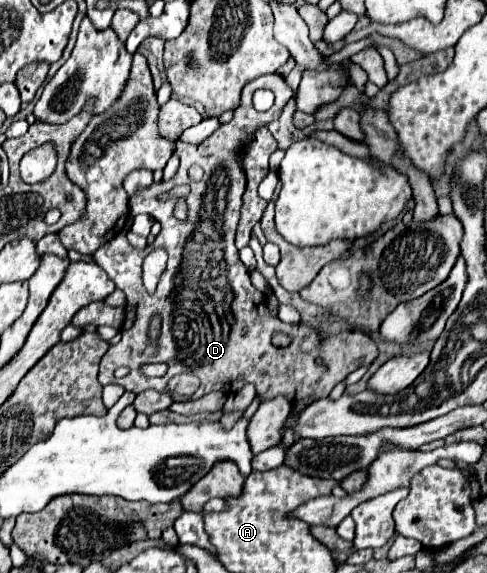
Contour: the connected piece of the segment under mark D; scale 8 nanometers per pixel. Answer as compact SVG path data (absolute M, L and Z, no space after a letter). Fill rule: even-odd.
M280 74L260 76L260 78L252 80L248 86L244 86L242 102L236 108L234 118L228 124L220 126L210 138L206 138L200 144L182 144L180 140L174 142L174 154L180 158L180 168L178 168L178 172L172 180L152 184L144 192L138 192L136 196L130 198L130 212L132 214L150 214L154 220L158 220L162 224L162 230L156 236L154 244L146 246L144 250L134 250L124 236L116 236L110 242L102 244L94 252L94 262L114 280L116 288L120 288L126 294L126 320L122 324L122 340L116 346L110 346L108 352L104 354L102 362L100 362L98 380L100 380L102 386L120 384L124 390L134 392L134 394L140 394L142 390L152 388L152 390L168 392L174 400L180 400L180 396L170 392L166 388L166 384L172 376L182 374L182 372L190 372L190 374L198 376L202 382L200 382L200 388L192 396L182 396L182 402L202 398L204 394L210 394L212 390L228 392L232 388L232 382L234 382L234 392L238 392L246 384L254 384L256 386L256 396L260 398L260 402L272 400L276 396L286 396L290 402L298 402L298 400L304 400L304 398L310 398L310 396L326 398L330 394L330 390L336 384L340 384L352 370L356 370L360 366L370 366L372 360L378 356L376 344L366 332L344 330L340 334L320 338L320 334L316 330L308 328L308 326L284 324L280 318L272 316L270 310L266 308L266 298L252 286L250 274L238 258L238 248L234 244L234 236L236 236L236 226L238 226L238 220L240 220L242 194L244 194L244 188L246 188L246 178L244 178L242 166L238 164L238 152L256 128L260 128L260 126L264 126L264 124L268 124L268 122L272 122L274 118L280 116L284 104L292 96L294 96L294 92L288 88L288 84L284 82L284 78ZM256 88L268 88L268 90L274 92L276 100L274 100L274 106L270 110L258 112L252 106L252 94L254 94ZM192 164L200 164L204 168L204 178L200 182L190 182L190 178L188 178L188 168ZM176 184L190 184L192 186L190 196L184 198L184 202L188 204L188 218L186 220L176 220L176 216L174 216L174 208L176 208L176 202L178 202L176 198L174 200L162 200L160 198L164 192L168 192ZM122 242L128 244L128 246L120 248ZM156 248L164 248L168 252L168 264L166 264L166 270L160 276L156 292L148 294L144 290L144 284L142 284L142 262ZM154 312L158 312L162 316L162 334L160 334L160 340L156 344L148 344L146 342L146 330L148 330L150 316ZM274 334L288 334L292 338L290 346L276 348L272 344ZM144 362L166 362L168 364L166 376L148 378L148 376L140 374L138 366L144 364ZM120 366L130 368L130 372L124 378L114 376L116 368L120 368Z

